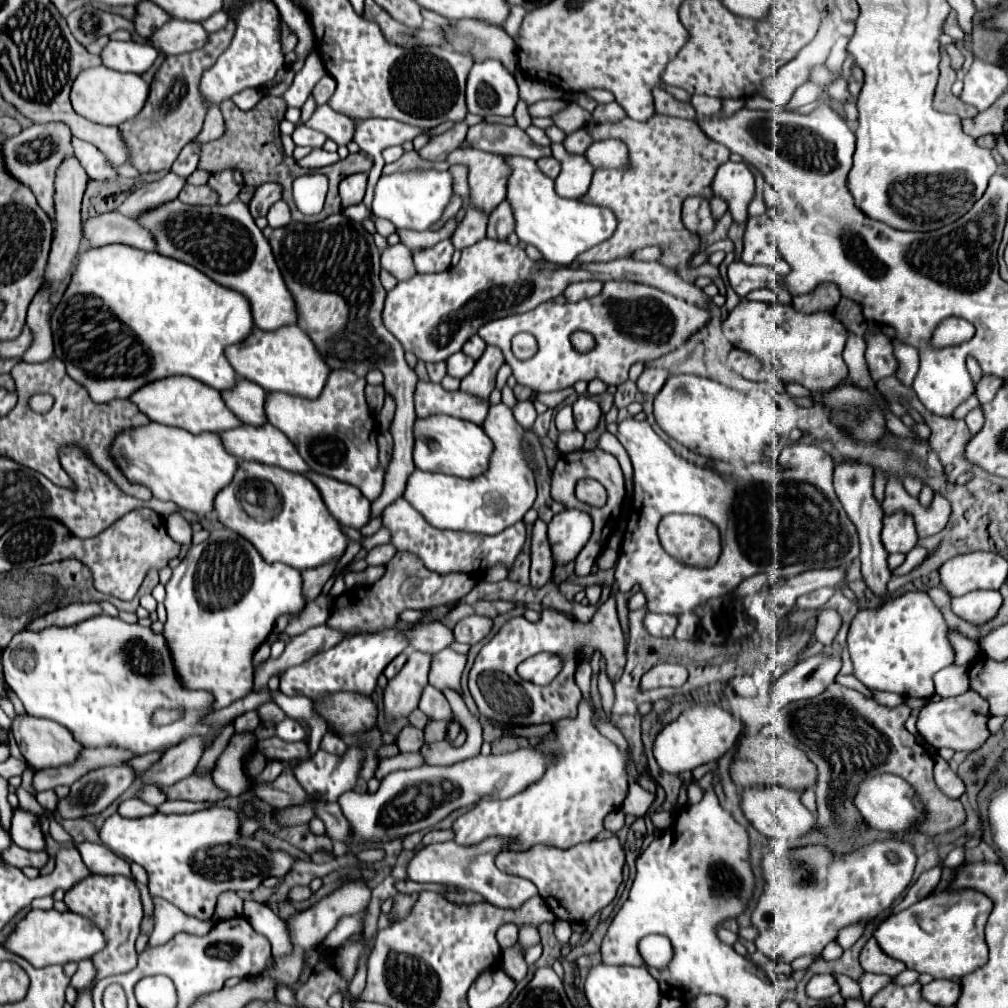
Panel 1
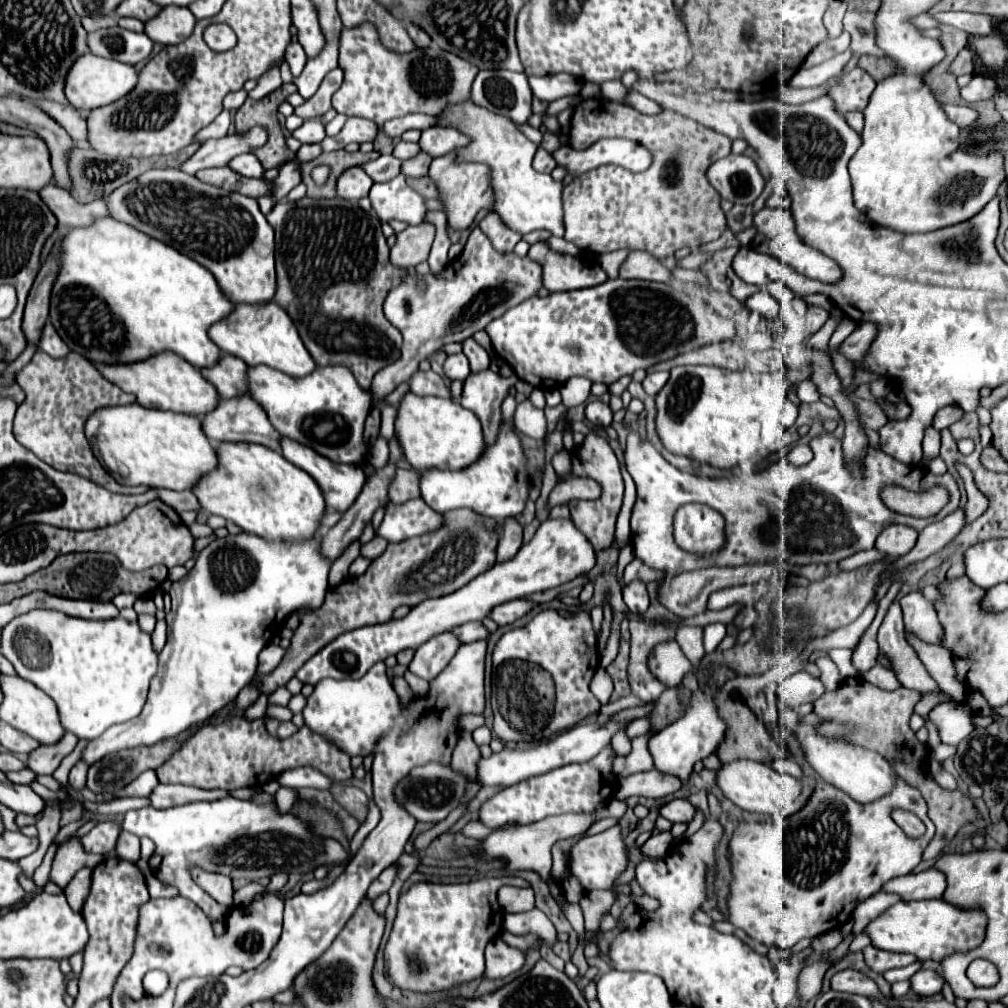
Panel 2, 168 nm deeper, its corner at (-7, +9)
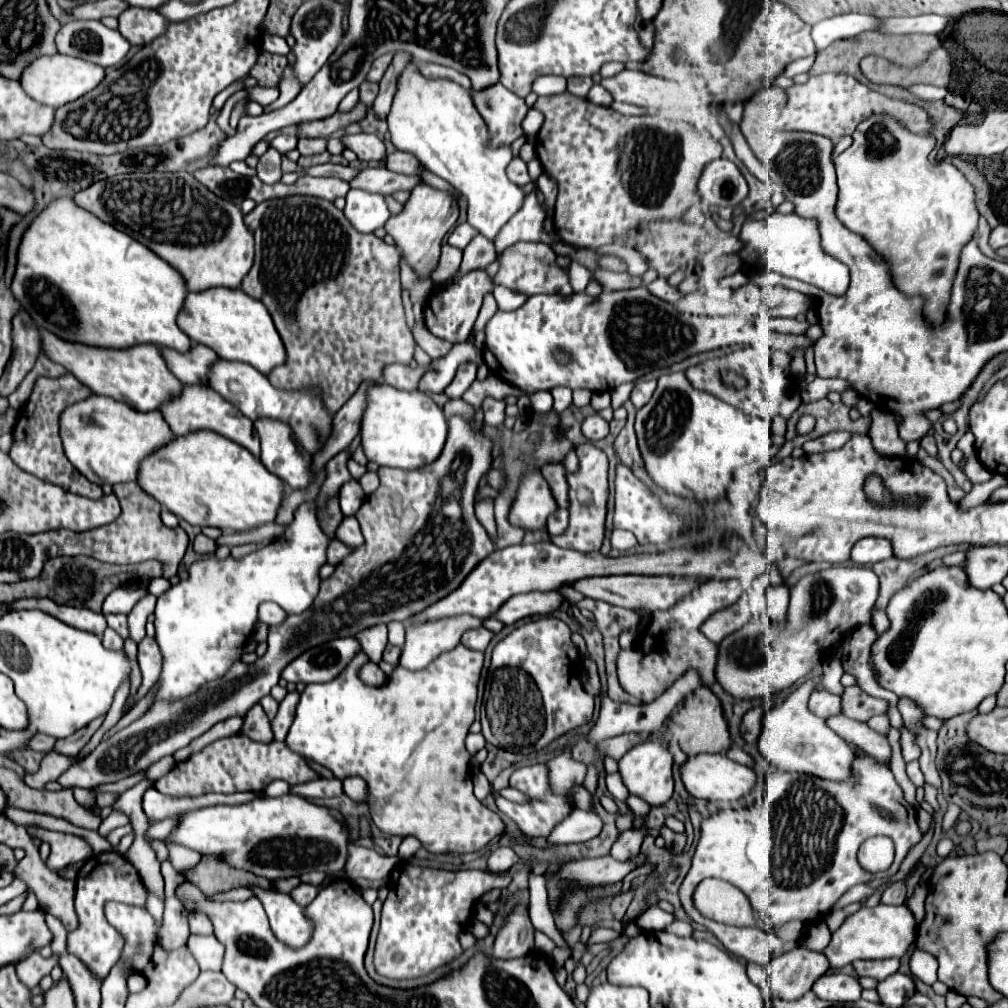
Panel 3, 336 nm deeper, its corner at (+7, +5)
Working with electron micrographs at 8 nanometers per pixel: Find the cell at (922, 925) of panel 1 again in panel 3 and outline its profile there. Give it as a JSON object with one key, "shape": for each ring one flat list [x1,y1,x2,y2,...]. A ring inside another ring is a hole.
{"shape":[[878,903,876,907,862,907,832,933,830,945,822,951,828,957,832,969,842,969,856,959,884,959,902,957,916,939,916,921,912,911,904,905,892,907]]}

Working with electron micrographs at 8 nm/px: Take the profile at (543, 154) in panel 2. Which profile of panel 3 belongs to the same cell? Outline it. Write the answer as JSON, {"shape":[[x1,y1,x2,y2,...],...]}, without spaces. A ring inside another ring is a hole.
{"shape":[[516,157,516,159,510,161,510,165,506,167,506,175,508,175,508,179,510,179,512,183,518,183,518,185,530,183,530,175,528,175,526,163,524,163,520,157]]}

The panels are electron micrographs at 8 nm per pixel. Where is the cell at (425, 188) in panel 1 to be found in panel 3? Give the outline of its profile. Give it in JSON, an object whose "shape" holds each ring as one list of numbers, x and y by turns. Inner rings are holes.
{"shape":[[352,189,346,195,344,215,348,217,350,225,356,227,356,231,372,233,374,229,384,227,392,213,386,207,384,195,372,195,368,191]]}

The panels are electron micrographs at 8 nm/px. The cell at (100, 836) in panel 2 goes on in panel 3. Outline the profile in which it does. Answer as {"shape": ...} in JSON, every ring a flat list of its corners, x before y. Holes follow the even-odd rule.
{"shape":[[114,809,114,811,112,811,112,813,102,821,98,833,104,837,108,831,112,831,112,829,116,829,116,827,120,827,120,825,128,825,128,823,130,823,130,817,128,817,126,813]]}

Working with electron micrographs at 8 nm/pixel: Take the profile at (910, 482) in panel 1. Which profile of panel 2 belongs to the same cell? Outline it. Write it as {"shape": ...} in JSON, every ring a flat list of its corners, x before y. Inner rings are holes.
{"shape":[[930,425,926,427,924,431,924,441,922,441,922,447,924,447,924,455,922,455,922,465,928,467,928,463,938,457,940,453,940,433]]}

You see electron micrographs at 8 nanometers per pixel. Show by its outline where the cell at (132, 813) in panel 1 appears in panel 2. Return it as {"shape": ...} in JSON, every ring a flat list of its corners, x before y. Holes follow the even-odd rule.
{"shape":[[158,785,150,793,150,805,156,809,168,809,176,805,186,805,190,801,214,801,226,797,228,791,206,791,206,789,196,789,188,785]]}

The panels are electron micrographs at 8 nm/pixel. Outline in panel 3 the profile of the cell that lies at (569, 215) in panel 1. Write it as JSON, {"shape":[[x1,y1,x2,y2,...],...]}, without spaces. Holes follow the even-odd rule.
{"shape":[[412,59,400,73,400,79,396,83,396,95,392,109,386,117,388,121,388,131,390,131,390,141,396,149,400,151,412,151,428,171,434,175,446,179,450,185,454,185,468,201,468,223,476,227,486,239,494,239,498,231,504,227,504,223,522,207,524,203,524,193,518,185,508,181,506,177,506,167,512,161,510,147,498,147,490,149,488,147,488,131,484,127,484,121,480,119,480,113,476,111,472,103,470,91,462,89,458,83,452,79,430,79,420,73,420,65]]}

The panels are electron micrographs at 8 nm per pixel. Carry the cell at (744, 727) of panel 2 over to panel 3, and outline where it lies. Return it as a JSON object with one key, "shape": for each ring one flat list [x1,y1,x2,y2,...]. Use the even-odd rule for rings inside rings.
{"shape":[[698,687,688,695,682,703,682,707,672,715,666,733,670,739,686,753,686,755,698,755,698,753,724,753,730,747,728,739,728,725,724,725,724,715,720,701,708,687]]}

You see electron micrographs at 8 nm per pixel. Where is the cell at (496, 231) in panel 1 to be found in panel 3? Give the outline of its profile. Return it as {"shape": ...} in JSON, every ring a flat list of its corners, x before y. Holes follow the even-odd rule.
{"shape":[[478,235,478,237,472,239,472,243,468,243,468,247,464,249,464,259,462,259,462,265,460,265,458,273,456,273,452,279,448,279,444,285,450,285,452,281,460,279,460,275,466,275,466,273,470,273,470,271,488,267,494,259,496,259,494,243,488,241,488,239,484,239,482,235]]}

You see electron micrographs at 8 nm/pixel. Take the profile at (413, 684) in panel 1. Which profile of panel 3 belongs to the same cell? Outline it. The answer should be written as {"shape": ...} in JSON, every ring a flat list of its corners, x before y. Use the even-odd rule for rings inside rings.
{"shape":[[456,615,450,619,434,619,406,625,406,643,402,647,400,663,410,671,424,669,440,653,454,649,468,629,476,629,484,619,472,615]]}

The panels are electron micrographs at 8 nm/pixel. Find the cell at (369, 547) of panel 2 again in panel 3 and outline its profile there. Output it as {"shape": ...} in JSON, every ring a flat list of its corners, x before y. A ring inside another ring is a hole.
{"shape":[[332,539,330,545,328,545,328,551,326,551,326,559,330,565,336,565,344,555,348,555,352,549,346,549,342,547,342,543,338,543,338,539]]}

